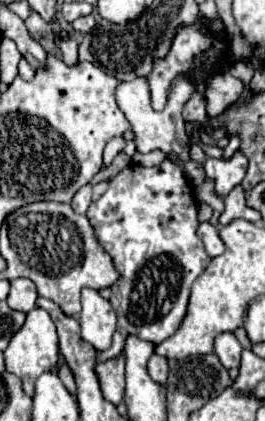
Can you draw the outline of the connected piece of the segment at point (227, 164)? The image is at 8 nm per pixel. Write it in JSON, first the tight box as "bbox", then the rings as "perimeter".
{"bbox":[206,150,248,194],"perimeter":[[[236,150],[230,158],[206,158],[206,178],[214,182],[216,194],[228,194],[236,184],[244,180],[248,168],[246,156]]]}

